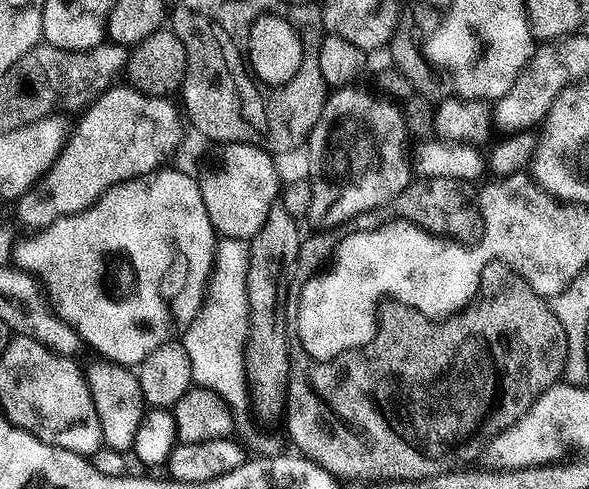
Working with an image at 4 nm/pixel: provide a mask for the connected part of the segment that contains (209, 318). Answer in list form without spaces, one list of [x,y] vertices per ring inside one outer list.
[[[220,239],[215,246],[215,264],[199,313],[188,328],[182,329],[181,343],[189,354],[191,378],[198,387],[216,392],[233,410],[247,408],[247,372],[243,369],[243,351],[249,334],[249,274],[250,243],[246,240]]]

